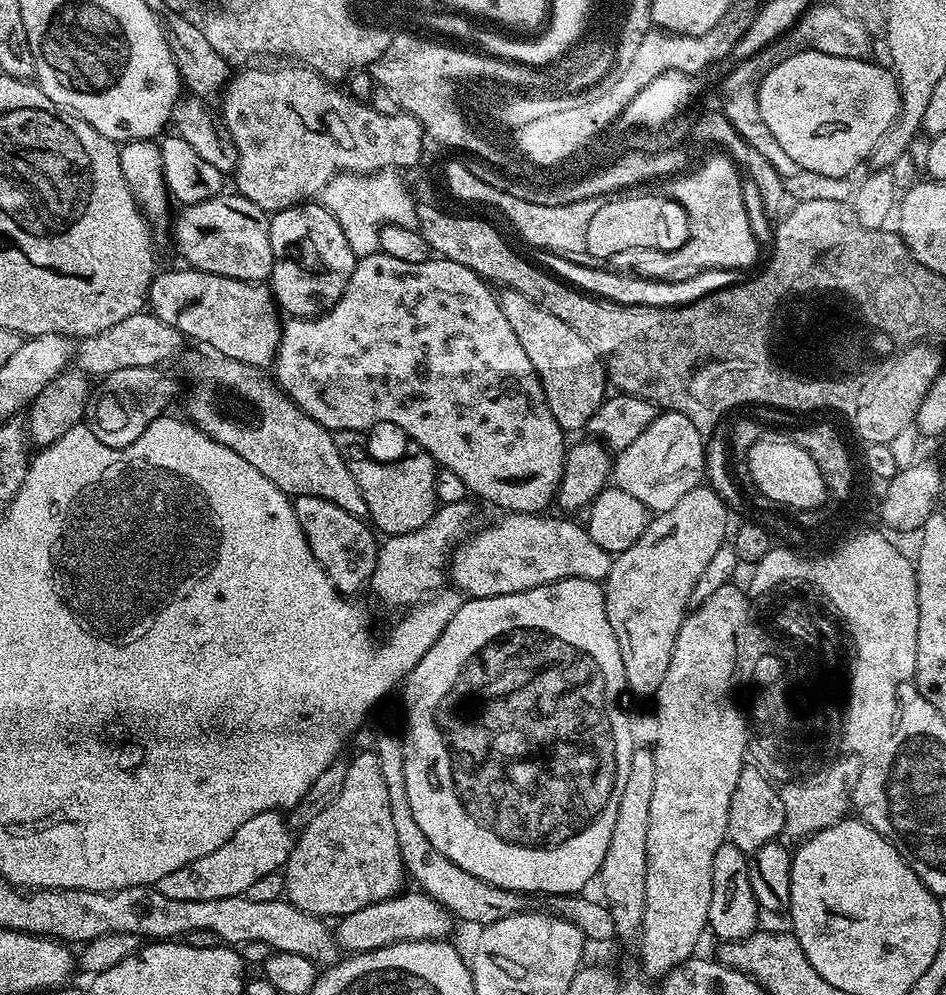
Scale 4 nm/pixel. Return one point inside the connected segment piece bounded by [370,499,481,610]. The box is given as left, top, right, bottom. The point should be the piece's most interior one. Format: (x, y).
(409, 567)

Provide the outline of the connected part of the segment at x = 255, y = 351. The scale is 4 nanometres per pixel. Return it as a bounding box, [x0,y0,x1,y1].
[148,266,281,369]

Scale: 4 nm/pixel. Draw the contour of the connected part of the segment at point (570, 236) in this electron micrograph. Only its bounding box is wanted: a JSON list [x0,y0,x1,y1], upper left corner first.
[448,166,600,258]

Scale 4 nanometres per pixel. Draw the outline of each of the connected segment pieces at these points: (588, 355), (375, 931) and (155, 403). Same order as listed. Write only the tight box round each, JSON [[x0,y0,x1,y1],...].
[[499,289,610,434],[334,891,453,954],[83,366,178,448]]

